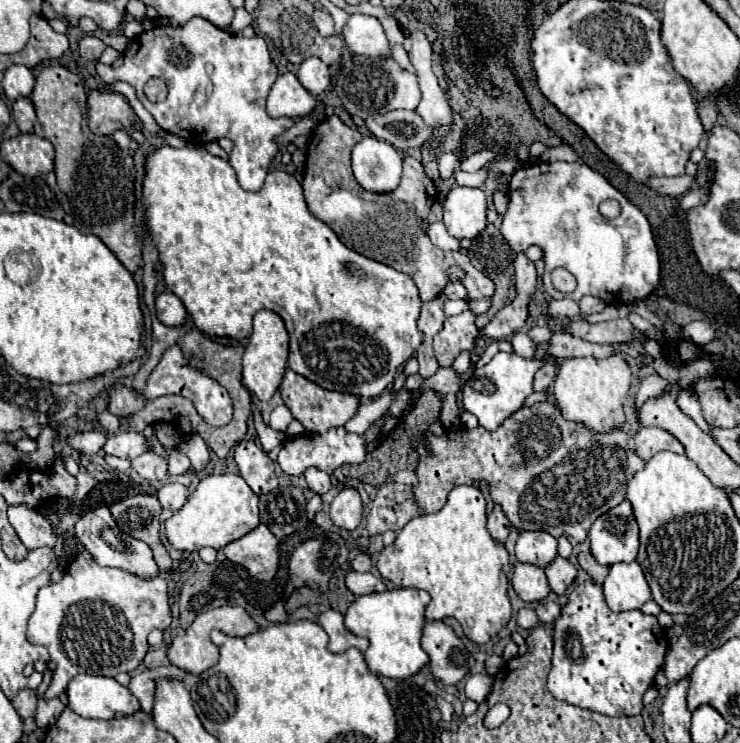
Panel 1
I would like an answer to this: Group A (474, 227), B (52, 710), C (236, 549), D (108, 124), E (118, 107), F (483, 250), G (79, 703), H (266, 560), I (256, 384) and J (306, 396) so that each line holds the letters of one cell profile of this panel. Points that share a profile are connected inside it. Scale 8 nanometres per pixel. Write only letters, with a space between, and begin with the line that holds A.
A
B
C H
D E
F
G
I
J

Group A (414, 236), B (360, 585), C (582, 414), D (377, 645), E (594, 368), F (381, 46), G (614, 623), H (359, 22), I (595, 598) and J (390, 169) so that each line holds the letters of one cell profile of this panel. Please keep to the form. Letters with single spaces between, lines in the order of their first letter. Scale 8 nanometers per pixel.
A
B
C E
D
F H
G I
J

